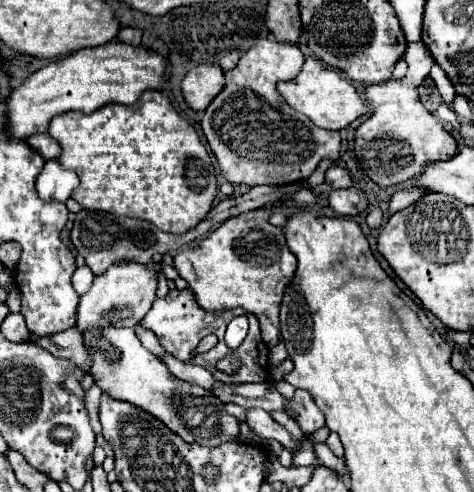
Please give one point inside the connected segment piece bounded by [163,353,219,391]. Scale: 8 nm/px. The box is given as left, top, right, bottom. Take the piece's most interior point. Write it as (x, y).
(200, 376)

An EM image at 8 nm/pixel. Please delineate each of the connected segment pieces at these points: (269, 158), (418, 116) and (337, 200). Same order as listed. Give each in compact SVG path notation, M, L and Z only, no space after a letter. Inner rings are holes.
M259 39L243 53L237 67L225 73L223 91L209 103L201 129L231 185L289 185L305 181L321 159L339 159L339 133L313 125L277 93L275 83L293 79L303 67L303 53L293 43Z
M422 41L407 44L404 60L408 69L405 77L369 85L365 99L373 113L355 129L355 157L365 175L377 185L399 185L421 173L427 161L445 161L455 155L455 139L447 133L441 123L421 105L417 87L429 75L433 59Z
M357 187L333 189L327 197L329 197L331 209L337 211L339 215L357 215L357 213L365 211L369 205L367 195L363 191L359 191Z

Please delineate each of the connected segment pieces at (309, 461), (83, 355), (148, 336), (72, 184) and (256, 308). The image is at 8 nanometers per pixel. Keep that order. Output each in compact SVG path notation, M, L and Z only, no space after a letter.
M303 447L293 455L293 465L295 467L299 467L299 465L319 465L319 461L317 461L317 455L311 447Z
M67 329L55 335L43 335L37 337L35 343L43 349L47 349L49 353L53 353L55 357L67 357L71 361L75 361L81 369L85 369L89 373L89 365L91 359L87 355L87 349L83 345L83 335L75 329Z
M137 327L135 333L139 335L139 339L141 339L141 343L143 343L145 349L149 349L155 357L163 359L163 353L165 353L165 351L163 351L163 345L159 343L159 339L155 337L153 331L147 331L147 329L143 329L143 327Z
M57 159L45 163L43 171L37 177L37 193L43 201L61 201L65 203L71 193L79 187L79 177L71 169L63 169Z
M257 209L229 217L195 249L189 247L177 253L173 263L179 275L189 283L199 307L205 311L243 307L259 319L261 335L267 347L275 347L279 341L281 297L285 285L291 281L283 267L291 267L293 273L297 267L297 257L289 251L283 229L271 225L269 217L269 209Z

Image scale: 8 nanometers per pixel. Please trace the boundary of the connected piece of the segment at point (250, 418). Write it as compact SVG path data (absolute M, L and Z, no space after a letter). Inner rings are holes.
M249 409L245 423L249 425L249 429L259 437L259 439L275 439L279 441L283 447L295 447L293 437L263 409Z

